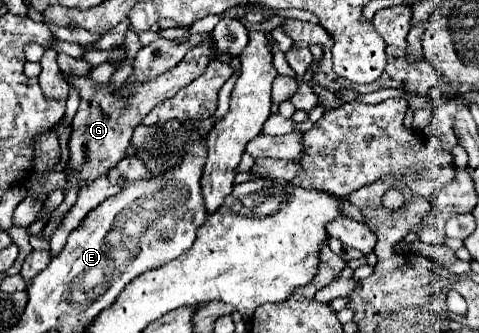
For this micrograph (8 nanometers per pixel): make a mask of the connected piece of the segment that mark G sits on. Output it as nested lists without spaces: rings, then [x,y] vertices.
[[[201,45],[201,49],[191,49],[183,61],[179,61],[173,69],[157,75],[155,79],[147,79],[143,83],[123,83],[123,97],[121,91],[113,85],[99,85],[87,75],[71,75],[65,77],[71,87],[79,91],[81,105],[77,109],[72,121],[72,130],[69,136],[69,161],[67,161],[67,189],[71,187],[89,187],[95,179],[109,175],[111,169],[127,155],[129,139],[133,129],[141,123],[141,119],[165,99],[171,99],[181,87],[189,85],[191,79],[197,79],[211,59],[211,45]]]

